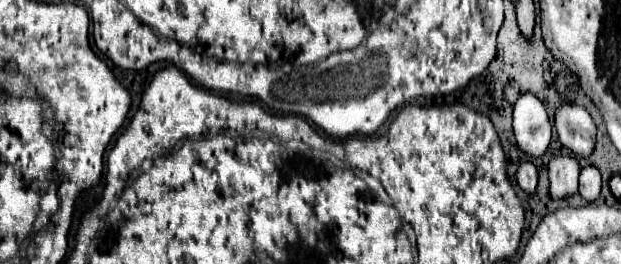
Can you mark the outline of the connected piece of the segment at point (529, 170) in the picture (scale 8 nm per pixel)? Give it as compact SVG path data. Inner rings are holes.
M523 161L517 169L517 185L525 191L525 193L535 193L537 189L537 169L531 161Z

